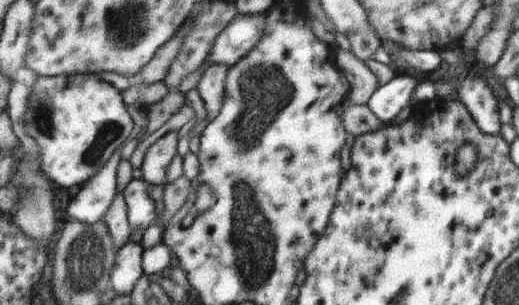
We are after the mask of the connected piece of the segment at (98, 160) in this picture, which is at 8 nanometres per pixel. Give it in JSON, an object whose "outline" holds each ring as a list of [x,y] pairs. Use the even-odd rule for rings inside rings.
{"outline":[[[63,73],[57,76],[39,75],[31,94],[27,117],[27,133],[35,137],[35,141],[43,149],[42,170],[46,171],[60,186],[71,188],[89,181],[99,170],[102,170],[113,156],[119,145],[127,140],[133,132],[135,122],[127,112],[121,90],[111,83],[98,79],[93,73]]]}

